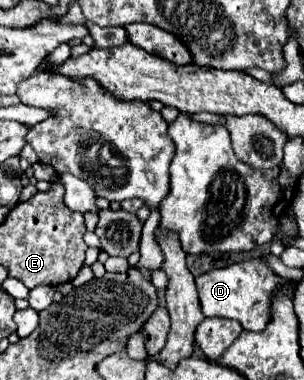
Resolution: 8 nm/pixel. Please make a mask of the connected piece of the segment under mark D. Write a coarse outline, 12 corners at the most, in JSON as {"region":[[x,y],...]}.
{"region":[[264,258],[196,278],[202,314],[270,322],[274,288],[288,284]]}

